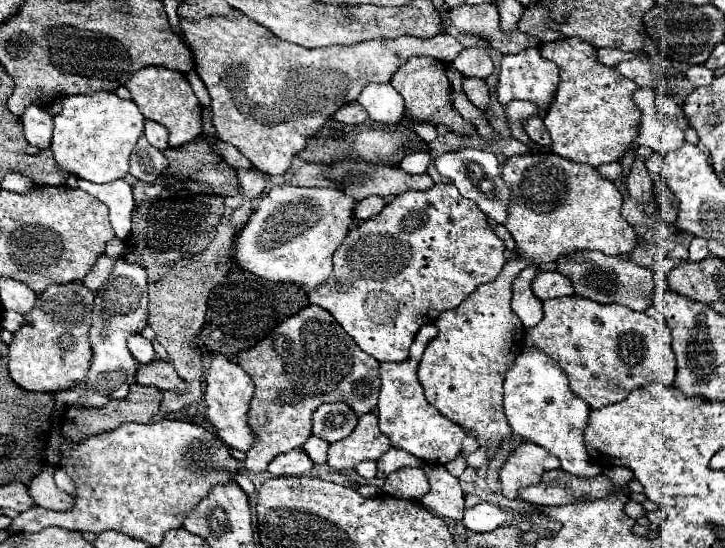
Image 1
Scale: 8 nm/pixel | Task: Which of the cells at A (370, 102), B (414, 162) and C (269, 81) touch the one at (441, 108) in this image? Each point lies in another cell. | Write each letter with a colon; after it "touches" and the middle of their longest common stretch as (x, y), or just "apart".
A: touches (399, 94)
B: apart
C: touches (418, 56)

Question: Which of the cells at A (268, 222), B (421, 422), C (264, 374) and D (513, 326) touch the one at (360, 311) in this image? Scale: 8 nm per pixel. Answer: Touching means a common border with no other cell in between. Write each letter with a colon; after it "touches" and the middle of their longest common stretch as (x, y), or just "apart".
A: touches (332, 260)
B: touches (409, 347)
C: touches (346, 332)
D: touches (470, 294)

